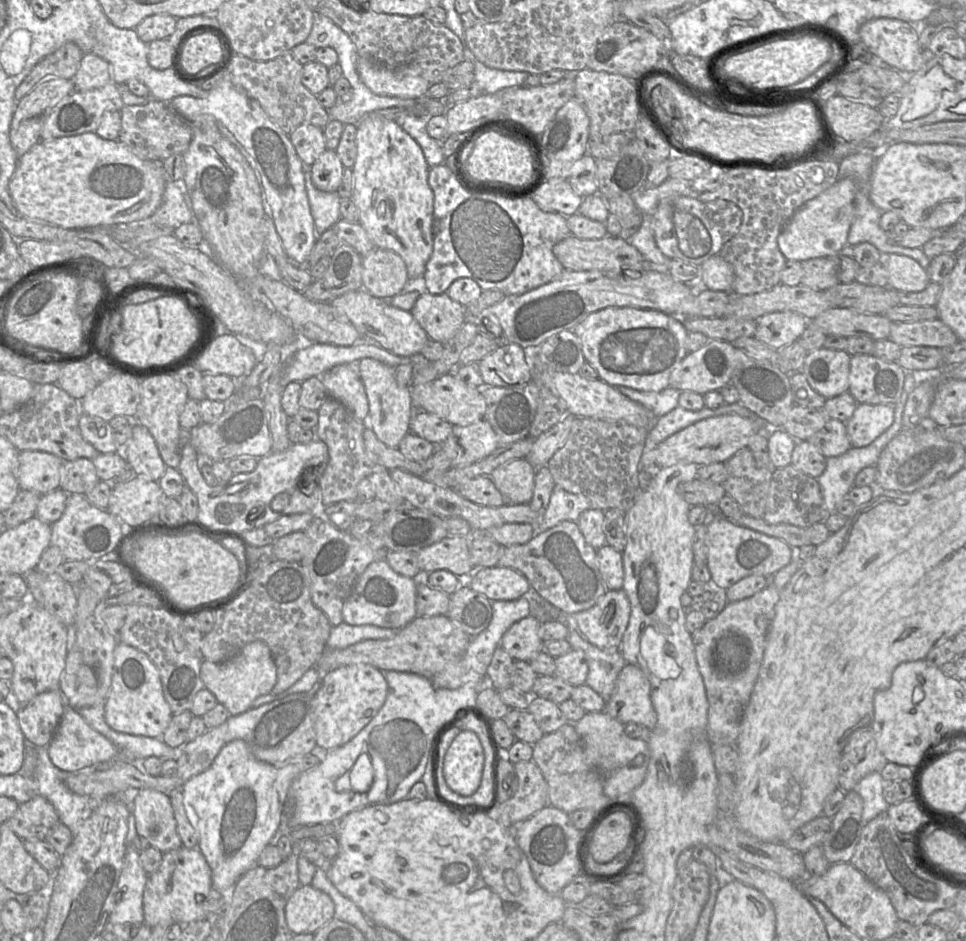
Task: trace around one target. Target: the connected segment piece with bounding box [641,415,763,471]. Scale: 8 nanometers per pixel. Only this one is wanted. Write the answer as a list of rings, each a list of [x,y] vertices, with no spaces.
[[[721,415],[706,418],[687,426],[661,442],[654,450],[649,452],[650,467],[644,467],[641,469],[645,471],[657,471],[658,469],[679,463],[694,463],[699,466],[705,466],[713,463],[724,463],[736,452],[747,447],[750,437],[758,431],[763,431],[763,429],[759,429],[752,421],[739,415]]]

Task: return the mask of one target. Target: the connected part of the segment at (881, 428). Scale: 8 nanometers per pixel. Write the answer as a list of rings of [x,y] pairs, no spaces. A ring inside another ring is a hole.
[[[858,404],[852,417],[845,423],[852,448],[871,444],[893,423],[894,405]]]

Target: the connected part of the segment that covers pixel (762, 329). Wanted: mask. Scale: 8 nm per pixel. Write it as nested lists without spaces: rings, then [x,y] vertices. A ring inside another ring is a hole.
[[[791,311],[772,312],[755,321],[754,337],[775,350],[796,342],[809,326],[809,320]]]

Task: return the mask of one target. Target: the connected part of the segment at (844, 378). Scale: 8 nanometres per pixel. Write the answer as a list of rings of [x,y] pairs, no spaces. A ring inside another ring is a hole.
[[[820,348],[808,353],[801,373],[813,390],[834,398],[849,390],[850,357],[844,350]]]

